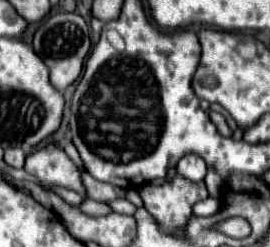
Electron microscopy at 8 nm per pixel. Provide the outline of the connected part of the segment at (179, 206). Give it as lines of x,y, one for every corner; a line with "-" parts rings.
175,175
173,179
153,185
147,183
139,187
139,197
143,199
145,209
159,221
165,231
175,231
187,223
191,217
191,207
207,199
207,187
203,181
193,183
183,175

